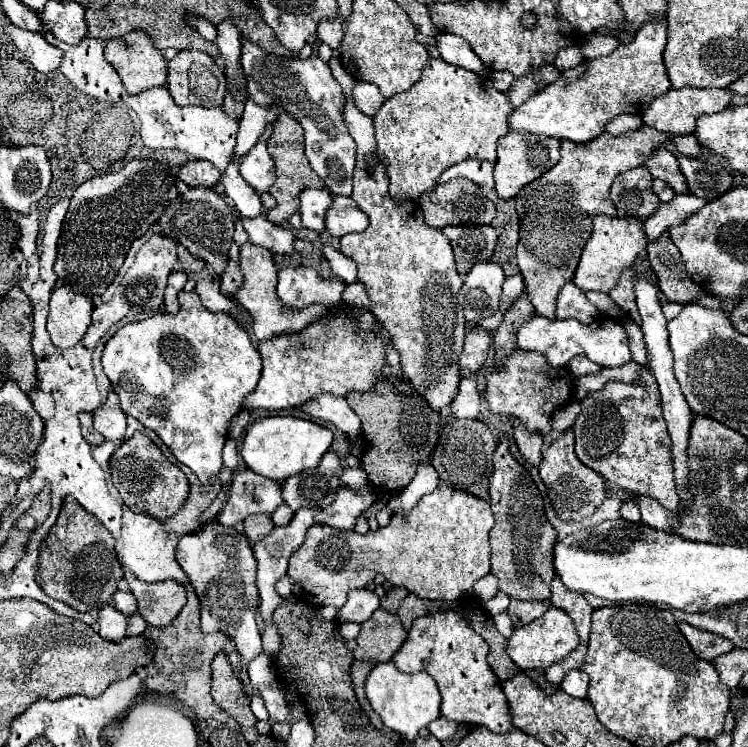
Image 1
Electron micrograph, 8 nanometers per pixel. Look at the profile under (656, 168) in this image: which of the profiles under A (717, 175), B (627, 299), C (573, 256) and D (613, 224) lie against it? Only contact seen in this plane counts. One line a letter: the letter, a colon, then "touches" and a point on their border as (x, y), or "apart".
A: touches (683, 175)
B: apart
C: touches (654, 152)
D: apart

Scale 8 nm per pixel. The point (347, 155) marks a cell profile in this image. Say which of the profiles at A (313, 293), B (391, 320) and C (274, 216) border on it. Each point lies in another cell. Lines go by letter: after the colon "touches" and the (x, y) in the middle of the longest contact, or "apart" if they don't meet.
A: apart
B: touches (346, 124)
C: touches (303, 148)

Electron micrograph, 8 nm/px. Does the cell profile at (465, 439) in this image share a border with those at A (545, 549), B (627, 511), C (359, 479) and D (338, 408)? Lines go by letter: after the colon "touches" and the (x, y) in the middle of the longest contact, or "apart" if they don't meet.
A: touches (491, 470)
B: apart
C: apart
D: apart

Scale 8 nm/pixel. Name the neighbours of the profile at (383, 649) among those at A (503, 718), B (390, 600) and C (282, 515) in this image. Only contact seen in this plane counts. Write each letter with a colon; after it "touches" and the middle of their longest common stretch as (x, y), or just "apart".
A: touches (400, 645)
B: touches (387, 610)
C: apart

